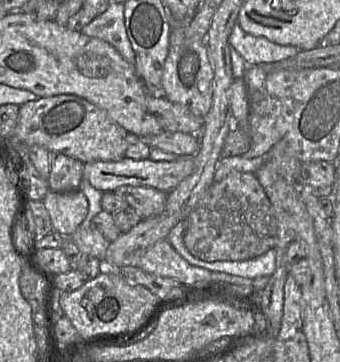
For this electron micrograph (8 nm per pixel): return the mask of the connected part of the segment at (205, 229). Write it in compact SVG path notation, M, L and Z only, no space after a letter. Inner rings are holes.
M235 172L219 182L213 182L189 213L187 219L188 228L184 235L185 245L195 257L203 261L253 259L274 249L277 244L279 222L264 188L254 173Z

